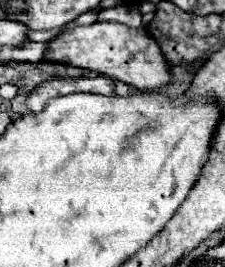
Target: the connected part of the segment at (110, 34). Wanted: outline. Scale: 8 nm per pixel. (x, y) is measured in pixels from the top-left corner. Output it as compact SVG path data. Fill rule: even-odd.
M94 22L90 26L78 26L62 32L50 42L46 60L70 62L70 66L88 68L112 80L120 80L136 90L152 92L170 84L170 64L156 40L144 28L130 28L118 22Z

